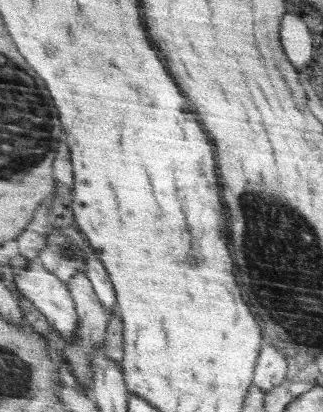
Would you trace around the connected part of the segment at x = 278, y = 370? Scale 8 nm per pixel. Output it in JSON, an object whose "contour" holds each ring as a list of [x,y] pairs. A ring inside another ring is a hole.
{"contour":[[[272,345],[262,348],[261,357],[258,359],[257,373],[254,374],[254,386],[268,393],[272,388],[282,384],[282,380],[290,376],[286,356],[276,351]]]}

